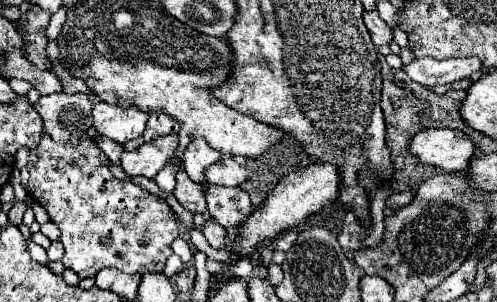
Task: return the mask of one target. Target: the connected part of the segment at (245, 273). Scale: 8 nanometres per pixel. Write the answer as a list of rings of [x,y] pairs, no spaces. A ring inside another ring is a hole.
[[[244,258],[244,260],[240,260],[240,262],[238,262],[238,266],[232,266],[230,270],[232,270],[232,274],[236,274],[238,278],[248,280],[248,278],[250,278],[250,274],[252,274],[252,270],[254,270],[254,264],[250,262],[250,258]]]

